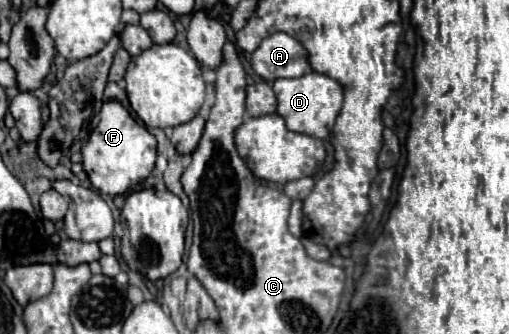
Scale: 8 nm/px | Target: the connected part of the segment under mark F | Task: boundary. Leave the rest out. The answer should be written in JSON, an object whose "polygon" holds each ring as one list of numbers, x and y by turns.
{"polygon":[[105,101,99,115,95,117,95,125,91,127,89,141,83,145,81,155,89,181,97,191,107,195,123,195,141,185,151,175,151,167,155,167,157,157,157,141,142,122,129,115,121,103]]}

